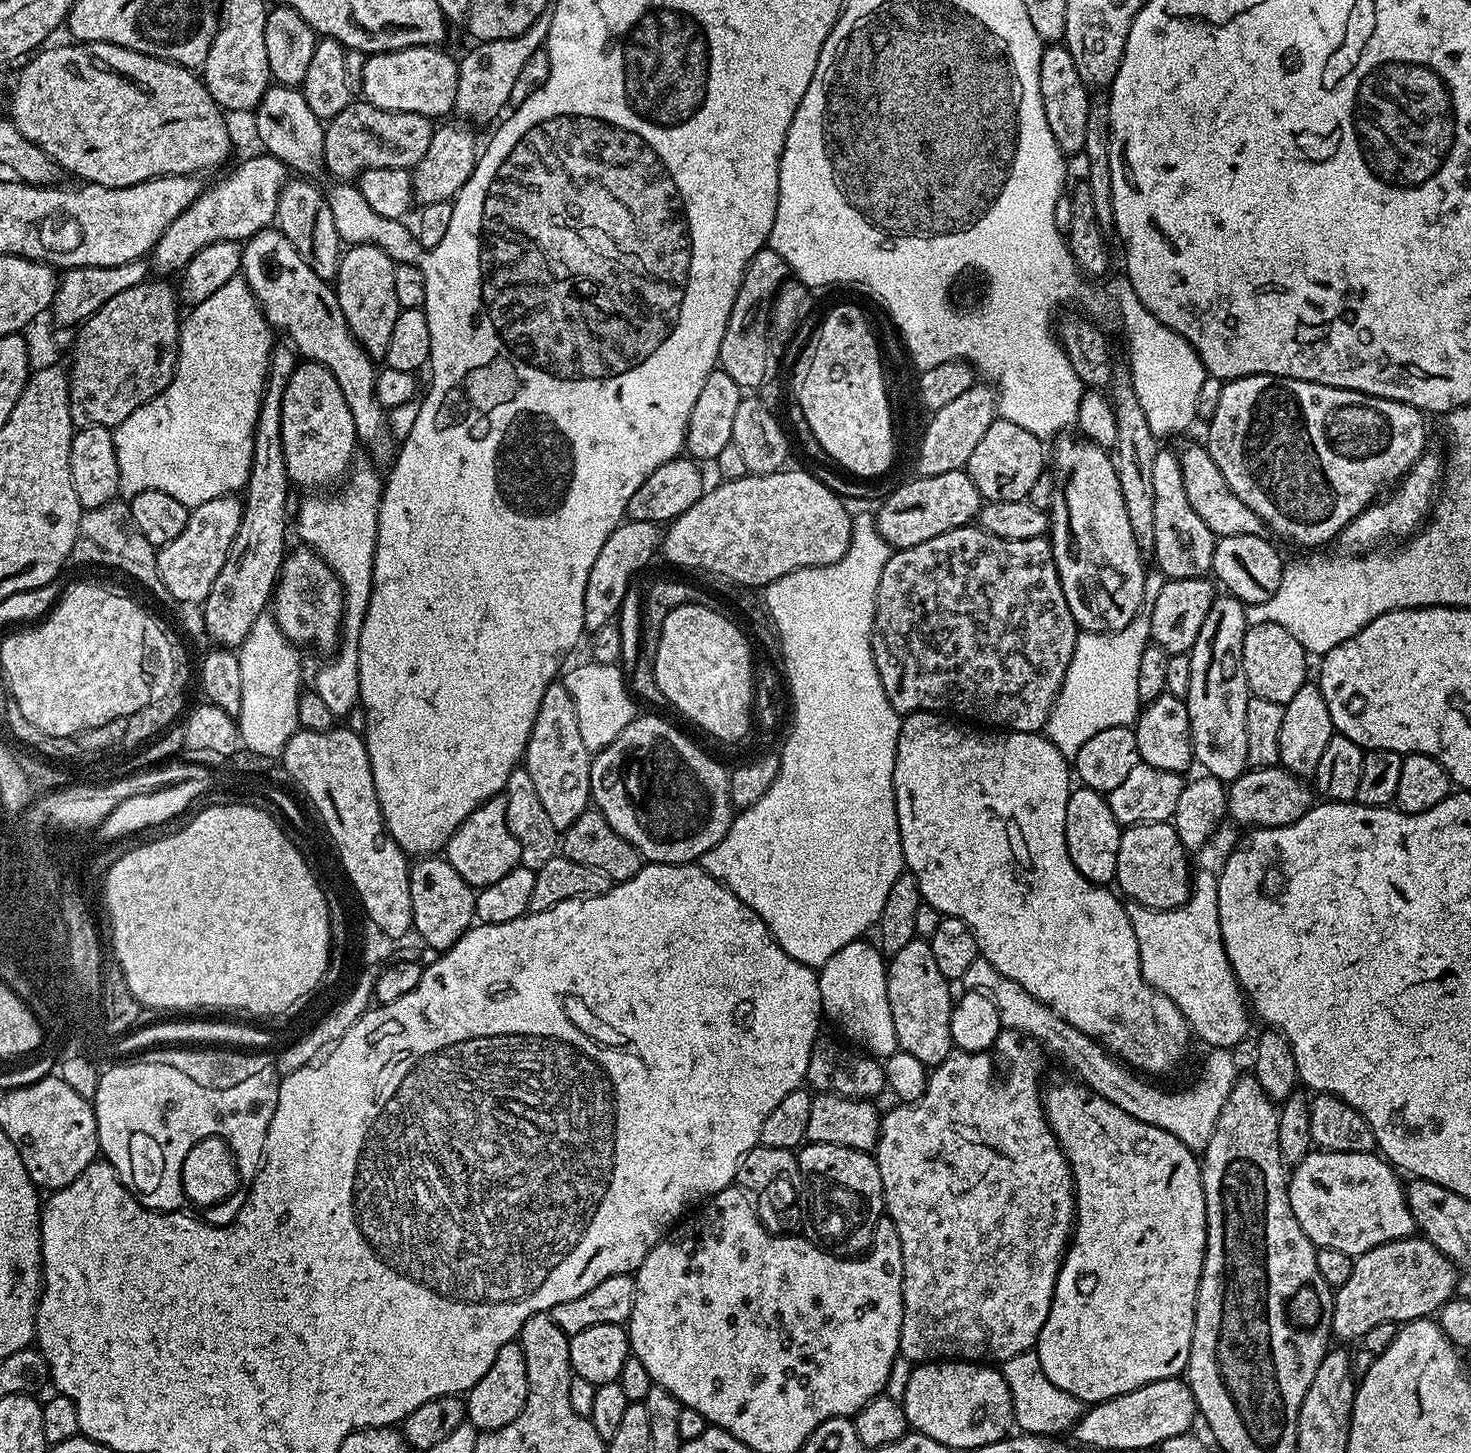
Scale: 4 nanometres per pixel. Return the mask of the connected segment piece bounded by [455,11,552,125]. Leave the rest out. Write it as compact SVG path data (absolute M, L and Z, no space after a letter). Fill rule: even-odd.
M551 11L543 12L522 34L505 40L486 40L477 43L463 57L459 57L460 73L458 74L458 94L456 95L455 111L465 116L465 121L476 124L488 124L492 119L495 121L501 115L500 108L509 107L508 99L510 90L514 90L514 81L522 66L530 59L530 54L547 45L550 26L552 25ZM496 116L496 117L495 117ZM468 119L468 120L467 120ZM476 123L476 124L475 124Z

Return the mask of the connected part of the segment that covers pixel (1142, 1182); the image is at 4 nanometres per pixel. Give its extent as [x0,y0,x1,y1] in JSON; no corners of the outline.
[1034,1079,1208,1406]

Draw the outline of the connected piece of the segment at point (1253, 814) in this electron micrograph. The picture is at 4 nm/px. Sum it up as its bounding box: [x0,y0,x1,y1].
[1228,766,1314,828]

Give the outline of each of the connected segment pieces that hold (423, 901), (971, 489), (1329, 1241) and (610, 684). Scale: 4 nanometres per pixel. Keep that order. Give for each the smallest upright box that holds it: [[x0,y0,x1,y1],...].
[[408,854,477,954],[876,471,982,549],[1286,1150,1417,1258],[562,660,638,754]]

